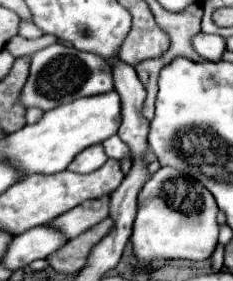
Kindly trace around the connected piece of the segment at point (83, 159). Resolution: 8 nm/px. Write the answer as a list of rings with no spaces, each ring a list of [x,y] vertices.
[[[93,145],[93,147],[87,147],[85,151],[81,151],[71,161],[71,165],[67,169],[75,171],[75,173],[91,173],[91,171],[99,169],[105,161],[107,161],[107,155],[105,155],[103,147],[101,145]]]

